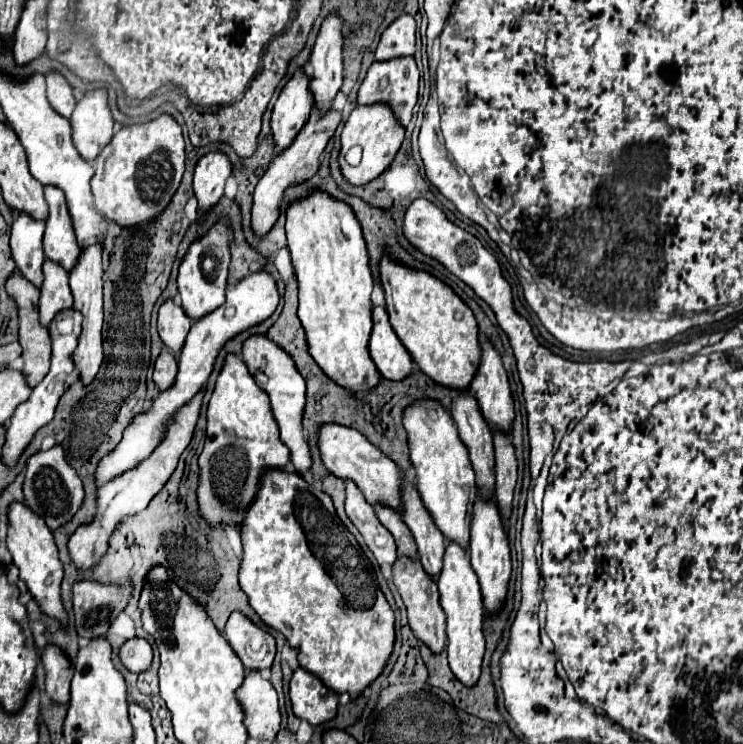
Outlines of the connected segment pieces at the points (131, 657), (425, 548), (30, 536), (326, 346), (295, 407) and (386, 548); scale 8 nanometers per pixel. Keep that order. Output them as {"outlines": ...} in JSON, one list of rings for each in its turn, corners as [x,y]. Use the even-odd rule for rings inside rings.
{"outlines":[[[[132,638],[120,646],[118,658],[130,672],[142,672],[152,662],[152,648],[144,638]]],[[[406,478],[402,488],[402,500],[404,500],[402,520],[406,522],[418,544],[418,558],[422,562],[422,568],[426,570],[428,576],[438,578],[438,572],[442,570],[442,556],[448,542],[444,540],[442,532],[436,528],[432,516],[426,512],[420,494]]],[[[12,504],[10,512],[8,512],[8,520],[10,520],[8,550],[12,554],[14,564],[20,570],[20,580],[26,582],[26,586],[28,586],[32,598],[38,602],[40,610],[46,616],[56,618],[62,628],[68,628],[68,614],[66,614],[66,608],[64,608],[62,596],[60,596],[60,584],[62,584],[64,570],[62,570],[62,562],[58,558],[58,548],[54,544],[52,532],[46,528],[46,522],[42,522],[42,518],[24,504]]],[[[314,192],[286,210],[286,238],[300,286],[298,318],[306,332],[310,356],[322,372],[354,394],[370,392],[382,378],[398,382],[410,376],[412,358],[392,332],[388,312],[384,308],[374,308],[372,312],[370,294],[374,280],[368,266],[362,228],[352,208],[324,192]]],[[[266,336],[248,338],[244,342],[244,348],[242,348],[242,358],[244,358],[244,364],[248,366],[252,376],[256,376],[258,372],[264,374],[264,382],[260,386],[270,398],[274,418],[276,418],[276,422],[280,426],[280,438],[290,448],[292,464],[294,464],[296,472],[300,476],[304,476],[310,470],[310,466],[312,466],[312,456],[310,456],[310,448],[308,448],[308,436],[304,434],[304,426],[302,426],[302,412],[304,412],[304,404],[306,404],[304,378],[296,370],[292,358],[286,352],[282,352],[282,348],[276,346]]],[[[346,482],[346,514],[352,520],[352,524],[362,534],[366,546],[376,556],[378,564],[394,564],[396,560],[396,544],[390,532],[380,524],[376,518],[376,512],[370,504],[366,504],[366,498],[362,492],[358,492],[358,486],[354,482]]]]}

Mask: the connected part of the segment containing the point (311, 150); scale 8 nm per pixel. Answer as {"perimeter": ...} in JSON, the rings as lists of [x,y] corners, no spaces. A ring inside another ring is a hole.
{"perimeter":[[[314,110],[310,120],[306,122],[306,126],[300,130],[300,134],[294,138],[292,146],[288,150],[282,152],[282,156],[274,156],[270,168],[266,170],[266,174],[258,180],[256,188],[254,188],[254,194],[252,194],[252,232],[256,236],[266,236],[272,226],[276,224],[278,216],[280,216],[280,206],[282,206],[282,196],[284,192],[294,186],[294,184],[302,184],[306,180],[310,180],[316,170],[318,170],[318,158],[320,154],[324,152],[330,136],[334,134],[336,126],[340,124],[342,120],[342,114],[336,112],[336,110],[328,110],[326,114],[318,116],[318,112]]]}

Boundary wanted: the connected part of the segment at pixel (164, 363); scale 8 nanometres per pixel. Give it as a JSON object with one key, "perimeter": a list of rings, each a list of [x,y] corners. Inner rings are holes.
{"perimeter":[[[162,350],[162,354],[158,356],[156,364],[154,364],[154,374],[152,374],[152,380],[154,384],[158,386],[158,390],[166,390],[170,388],[170,384],[174,384],[174,376],[176,376],[176,358],[172,352],[168,350]]]}

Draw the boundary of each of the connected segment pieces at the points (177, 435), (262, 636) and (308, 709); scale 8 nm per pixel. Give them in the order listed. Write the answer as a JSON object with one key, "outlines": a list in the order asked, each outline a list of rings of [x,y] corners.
{"outlines":[[[[206,384],[202,386],[202,392],[198,392],[198,396],[194,396],[194,400],[190,400],[190,404],[178,408],[178,412],[174,414],[174,420],[170,420],[172,424],[170,424],[170,430],[166,430],[166,436],[162,438],[162,444],[158,444],[158,448],[154,448],[154,452],[146,460],[136,464],[134,470],[124,472],[122,476],[116,476],[116,480],[110,480],[110,484],[104,484],[98,490],[98,514],[96,514],[94,522],[88,524],[88,526],[80,526],[70,536],[70,542],[68,542],[70,556],[72,556],[72,560],[78,568],[90,568],[90,566],[98,564],[100,558],[104,556],[104,546],[108,544],[108,538],[114,532],[114,528],[126,516],[142,512],[150,504],[150,500],[164,488],[166,480],[172,476],[172,472],[178,464],[180,454],[186,450],[186,446],[192,440],[204,392],[206,392]]],[[[234,612],[228,618],[224,638],[242,660],[246,670],[264,670],[272,666],[276,654],[274,638],[262,628],[254,626],[244,614]]],[[[298,668],[290,682],[290,700],[294,714],[308,720],[310,726],[320,726],[336,716],[338,696],[328,690],[314,674]]]]}

